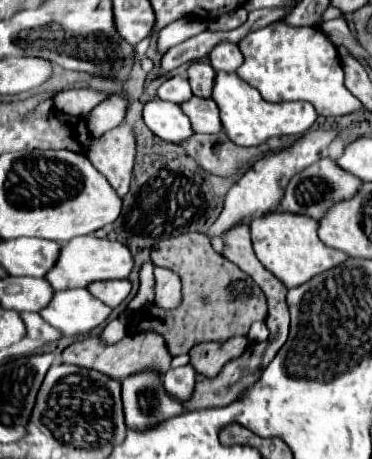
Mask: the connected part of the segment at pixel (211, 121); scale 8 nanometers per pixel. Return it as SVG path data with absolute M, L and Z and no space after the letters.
M194 96L182 104L182 110L190 118L194 132L200 132L200 134L222 132L220 110L214 100L204 100L204 98Z

